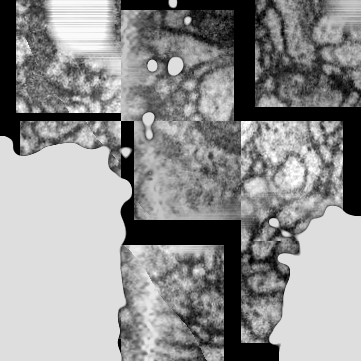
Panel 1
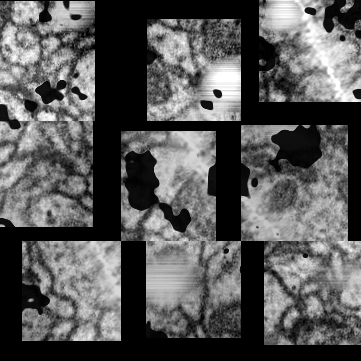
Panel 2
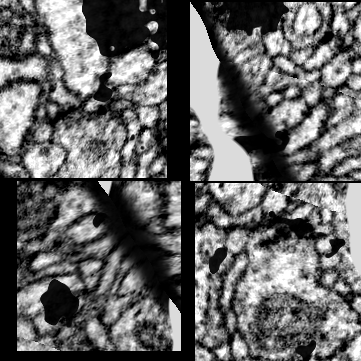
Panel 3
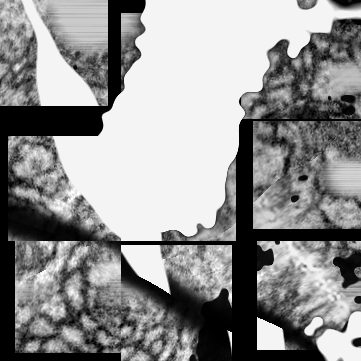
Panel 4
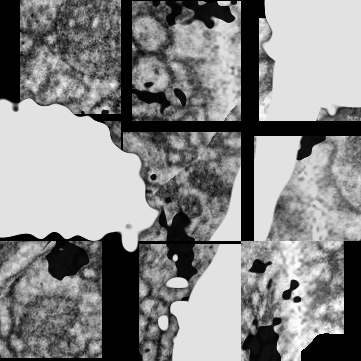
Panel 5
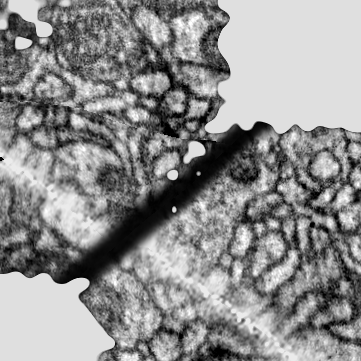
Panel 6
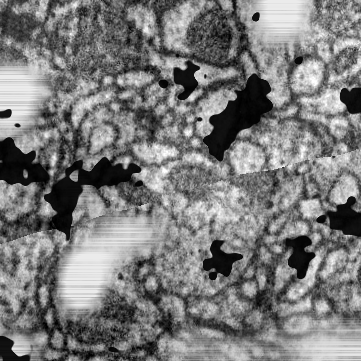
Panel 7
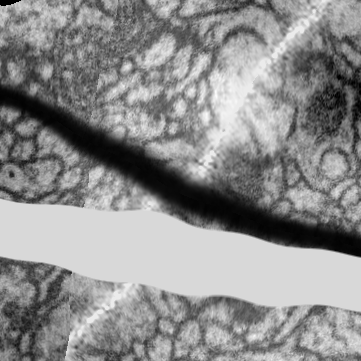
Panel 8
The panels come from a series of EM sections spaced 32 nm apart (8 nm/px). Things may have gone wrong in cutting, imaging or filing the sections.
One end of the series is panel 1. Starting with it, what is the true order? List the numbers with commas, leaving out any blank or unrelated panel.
1, 7, 3, 6, 8, 5, 4, 2

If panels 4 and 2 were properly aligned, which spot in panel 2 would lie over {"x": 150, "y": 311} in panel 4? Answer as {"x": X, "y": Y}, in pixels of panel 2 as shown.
{"x": 34, "y": 327}

